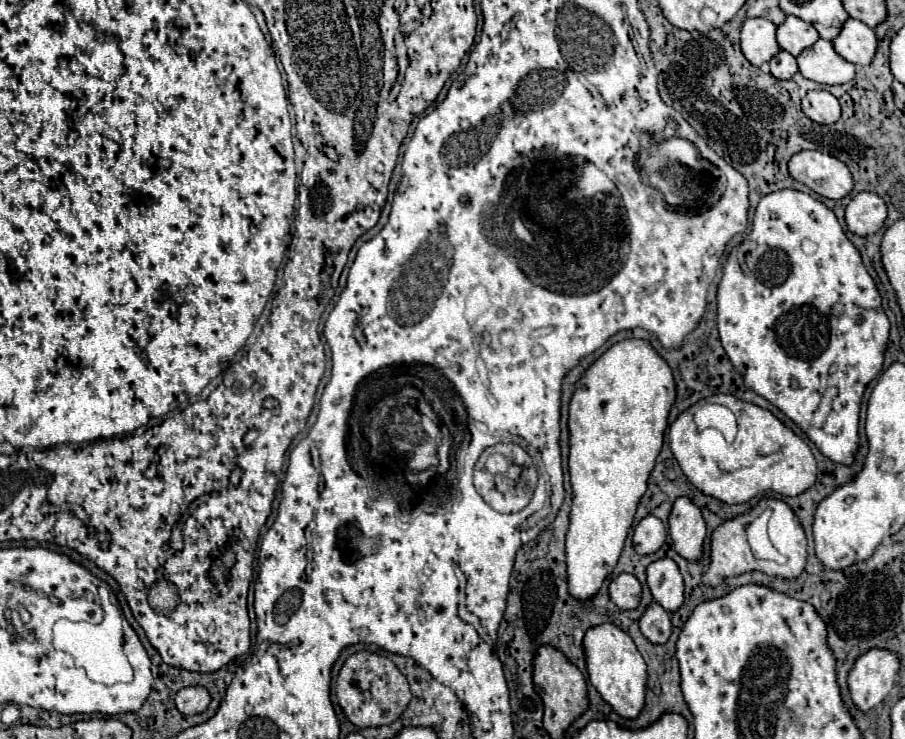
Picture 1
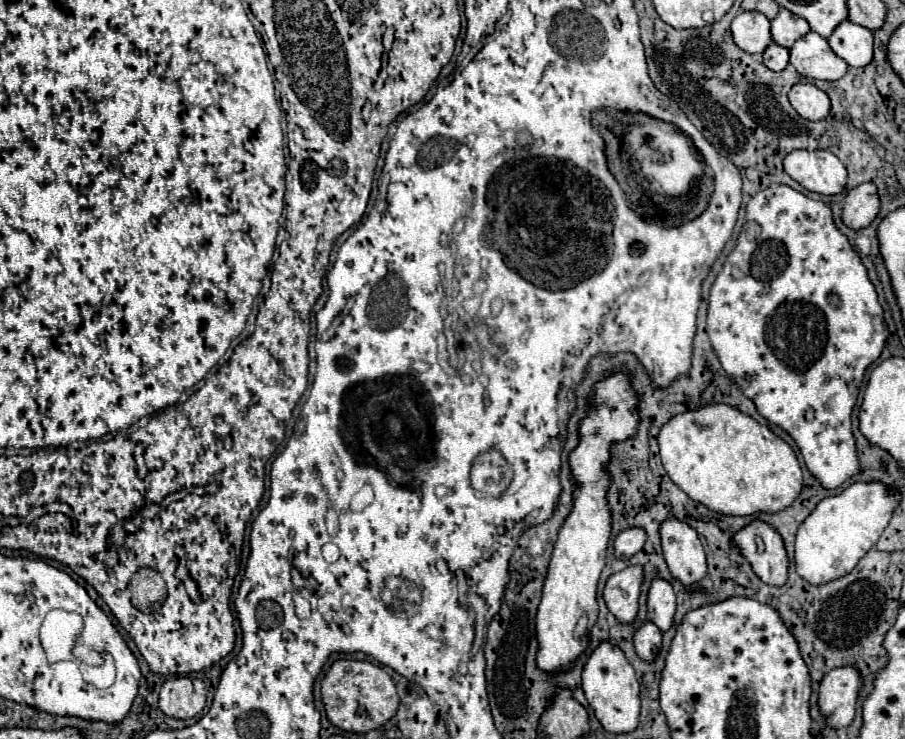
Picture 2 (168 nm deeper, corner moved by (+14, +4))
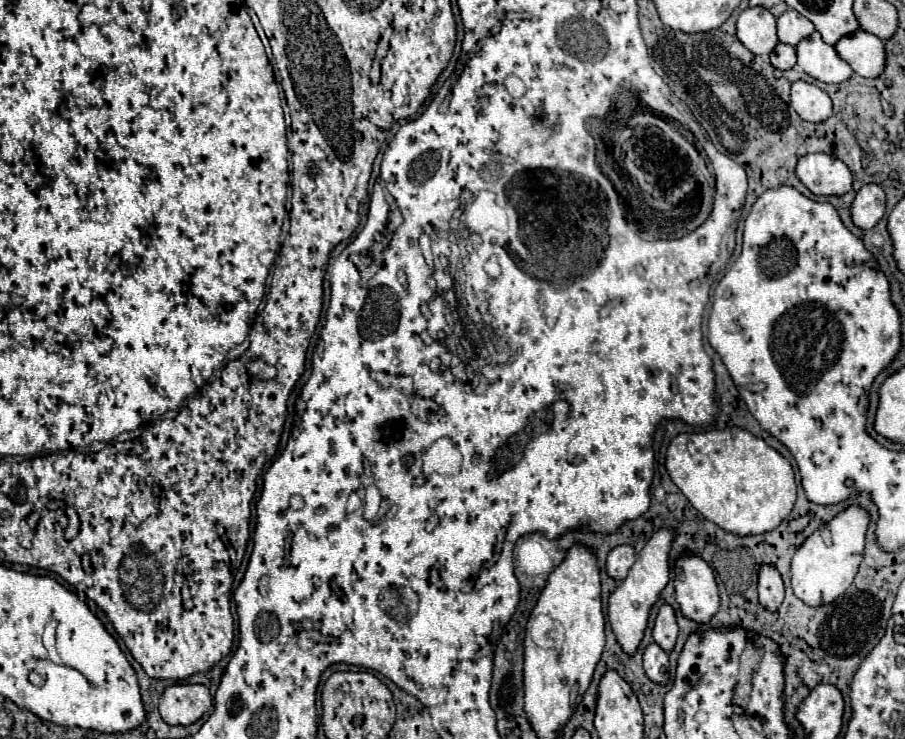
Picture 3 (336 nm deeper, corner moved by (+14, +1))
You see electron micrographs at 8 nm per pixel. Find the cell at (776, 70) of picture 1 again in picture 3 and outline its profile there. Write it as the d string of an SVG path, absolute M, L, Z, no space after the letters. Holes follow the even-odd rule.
M778 43L774 47L774 51L770 53L770 63L776 67L776 69L792 69L796 65L796 51L792 45L784 45L784 43Z

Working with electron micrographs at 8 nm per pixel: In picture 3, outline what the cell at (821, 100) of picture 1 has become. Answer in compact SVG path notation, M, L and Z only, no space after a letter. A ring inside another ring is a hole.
M796 81L792 85L792 107L804 121L810 123L826 121L832 115L832 101L828 93L806 81Z

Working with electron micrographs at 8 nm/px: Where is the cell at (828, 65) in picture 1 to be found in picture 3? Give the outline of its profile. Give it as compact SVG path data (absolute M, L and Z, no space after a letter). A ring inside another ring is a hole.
M818 31L796 45L796 55L798 65L822 83L842 83L852 77L852 67L838 57L832 45L822 41Z

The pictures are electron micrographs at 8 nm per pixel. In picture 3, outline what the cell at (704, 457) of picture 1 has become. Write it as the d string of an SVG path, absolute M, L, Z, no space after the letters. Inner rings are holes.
M744 427L680 433L666 451L666 469L686 499L718 527L738 535L776 529L796 503L796 479L790 461Z

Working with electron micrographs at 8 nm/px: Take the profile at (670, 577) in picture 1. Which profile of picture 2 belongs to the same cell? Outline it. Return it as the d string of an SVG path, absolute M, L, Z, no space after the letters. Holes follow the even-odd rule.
M654 580L648 592L648 618L662 630L666 632L676 614L676 596L674 588L666 580Z

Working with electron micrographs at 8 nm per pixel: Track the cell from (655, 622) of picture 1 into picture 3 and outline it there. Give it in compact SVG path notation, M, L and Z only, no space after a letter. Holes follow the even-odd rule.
M650 643L642 655L646 675L656 683L668 681L668 655L658 643Z

